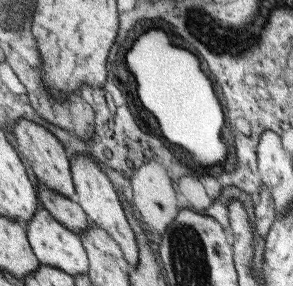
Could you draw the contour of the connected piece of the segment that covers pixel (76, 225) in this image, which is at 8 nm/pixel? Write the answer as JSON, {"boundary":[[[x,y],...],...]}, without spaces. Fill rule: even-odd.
{"boundary":[[[42,182],[38,184],[38,196],[39,201],[43,203],[43,208],[50,211],[50,214],[64,227],[67,227],[67,230],[78,233],[89,225],[89,220],[79,204],[47,188],[42,185]]]}

